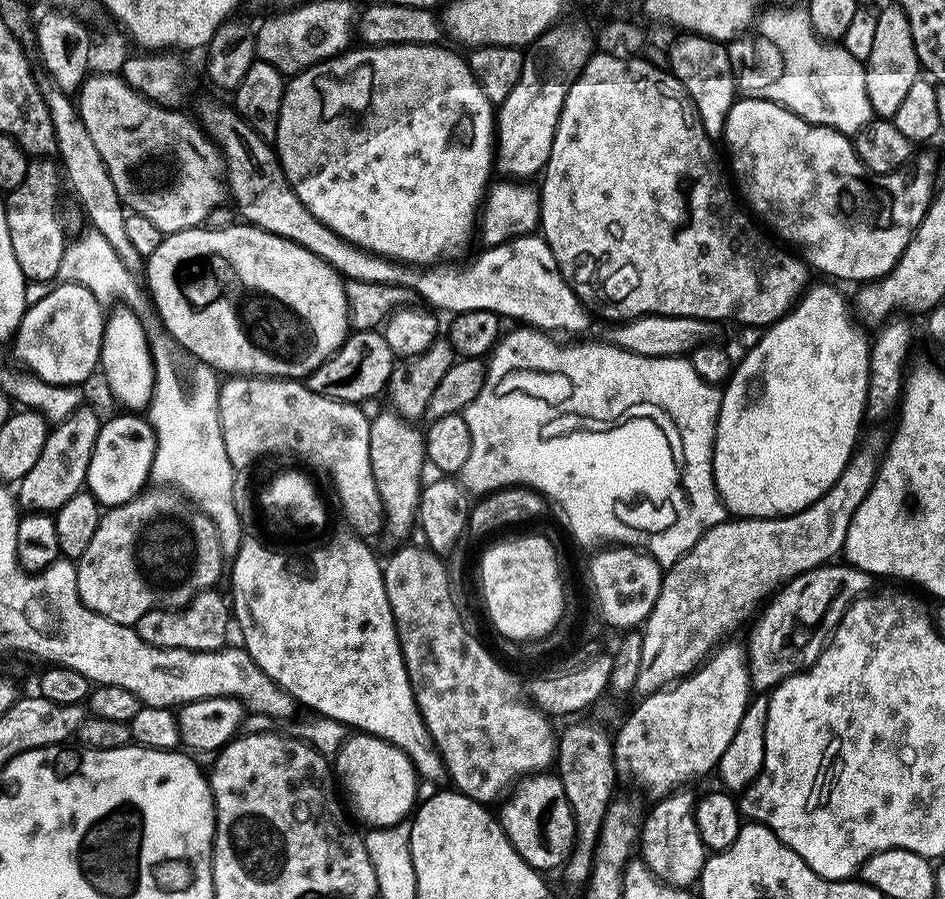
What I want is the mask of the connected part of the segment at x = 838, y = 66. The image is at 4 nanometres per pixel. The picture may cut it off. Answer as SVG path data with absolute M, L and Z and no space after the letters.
M803 7L776 8L759 15L754 26L757 32L748 64L734 74L741 97L774 100L806 122L833 128L849 138L870 123L874 113L866 94L863 63L839 43L821 40Z

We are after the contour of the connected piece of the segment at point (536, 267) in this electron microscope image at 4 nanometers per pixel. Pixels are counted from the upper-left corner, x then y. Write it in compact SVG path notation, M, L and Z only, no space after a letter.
M206 104L200 112L200 124L206 133L216 141L224 155L224 171L226 173L226 188L236 199L240 212L245 221L256 225L257 228L265 228L267 232L278 234L298 246L313 252L318 258L322 258L332 268L340 273L345 281L357 280L360 284L394 284L402 288L409 288L417 297L420 296L425 305L439 310L441 313L455 314L469 312L470 310L490 310L501 318L523 322L543 332L548 333L553 327L562 327L570 333L584 334L588 328L589 309L577 298L574 290L566 282L566 278L560 273L558 262L550 250L550 246L544 241L543 235L531 234L515 236L502 245L485 247L477 260L469 262L465 268L459 268L456 262L437 262L431 266L417 266L398 260L389 260L387 256L379 256L377 252L368 252L365 248L359 248L357 244L351 244L344 240L330 226L326 226L294 194L294 190L288 185L284 176L284 169L280 167L280 161L275 149L264 140L248 123L242 119L233 107L228 108L220 104Z

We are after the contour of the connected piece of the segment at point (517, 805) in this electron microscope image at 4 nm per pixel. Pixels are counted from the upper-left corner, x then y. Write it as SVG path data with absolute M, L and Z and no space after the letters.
M533 774L521 779L500 806L500 812L498 811L500 825L510 838L516 853L531 868L537 870L559 869L570 855L572 843L575 842L574 814L559 776Z

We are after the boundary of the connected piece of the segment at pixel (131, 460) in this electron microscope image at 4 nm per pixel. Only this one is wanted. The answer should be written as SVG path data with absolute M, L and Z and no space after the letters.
M140 414L124 415L128 416L112 416L109 420L107 417L101 423L94 454L90 458L86 488L101 506L112 506L120 501L133 500L144 491L152 475L152 463L156 453L156 431L152 428L152 421Z

